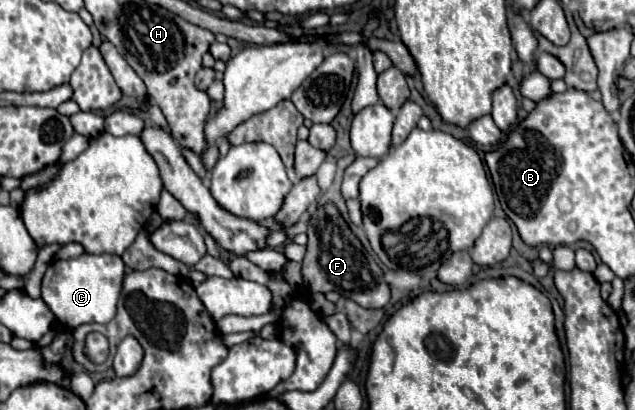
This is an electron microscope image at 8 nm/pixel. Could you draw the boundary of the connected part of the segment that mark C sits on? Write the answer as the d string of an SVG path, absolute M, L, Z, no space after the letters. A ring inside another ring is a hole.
M83 254L73 260L53 260L41 284L41 296L65 328L99 322L107 324L115 318L117 300L125 276L125 264L117 254Z

